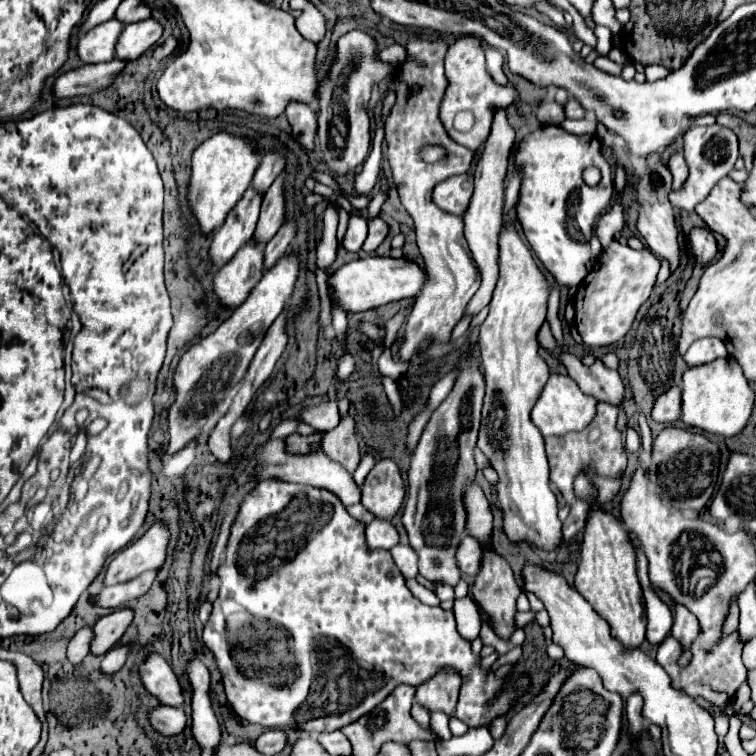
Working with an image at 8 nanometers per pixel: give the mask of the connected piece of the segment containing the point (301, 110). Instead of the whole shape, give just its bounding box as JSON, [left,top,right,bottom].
[286,102,316,150]

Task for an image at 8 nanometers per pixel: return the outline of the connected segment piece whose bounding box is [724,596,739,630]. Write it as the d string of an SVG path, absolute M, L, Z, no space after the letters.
M737 597L732 598L732 604L728 613L728 624L724 630L732 630L732 628L738 628L739 625L739 607L737 604Z

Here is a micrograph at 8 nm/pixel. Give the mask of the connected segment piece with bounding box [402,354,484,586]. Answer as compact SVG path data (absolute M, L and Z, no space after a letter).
M470 354L464 356L458 364L460 376L450 392L450 396L432 412L420 442L414 450L412 464L408 470L408 500L402 516L402 524L408 532L410 546L416 550L420 556L420 574L428 578L430 582L440 582L448 586L456 586L462 578L462 572L456 562L456 550L460 542L468 536L466 530L466 508L464 508L464 488L474 480L476 476L476 462L474 462L474 446L476 446L476 436L480 428L480 410L482 410L482 400L484 400L484 376L480 374L478 360L472 358Z

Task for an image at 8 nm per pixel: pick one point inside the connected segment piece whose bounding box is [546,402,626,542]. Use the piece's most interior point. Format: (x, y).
(598, 452)

